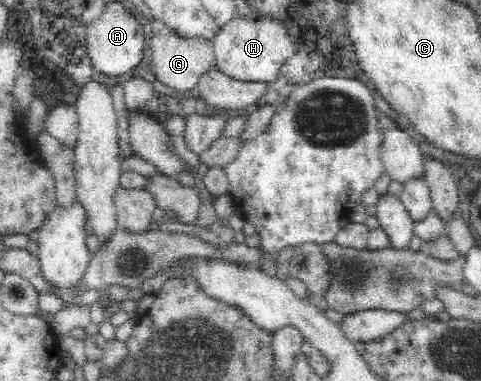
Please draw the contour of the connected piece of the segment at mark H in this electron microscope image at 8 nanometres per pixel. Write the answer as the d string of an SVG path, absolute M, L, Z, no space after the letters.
M236 17L230 24L219 28L212 38L214 66L224 76L241 82L273 82L279 76L279 68L293 54L293 41L285 27L273 20L250 20Z

